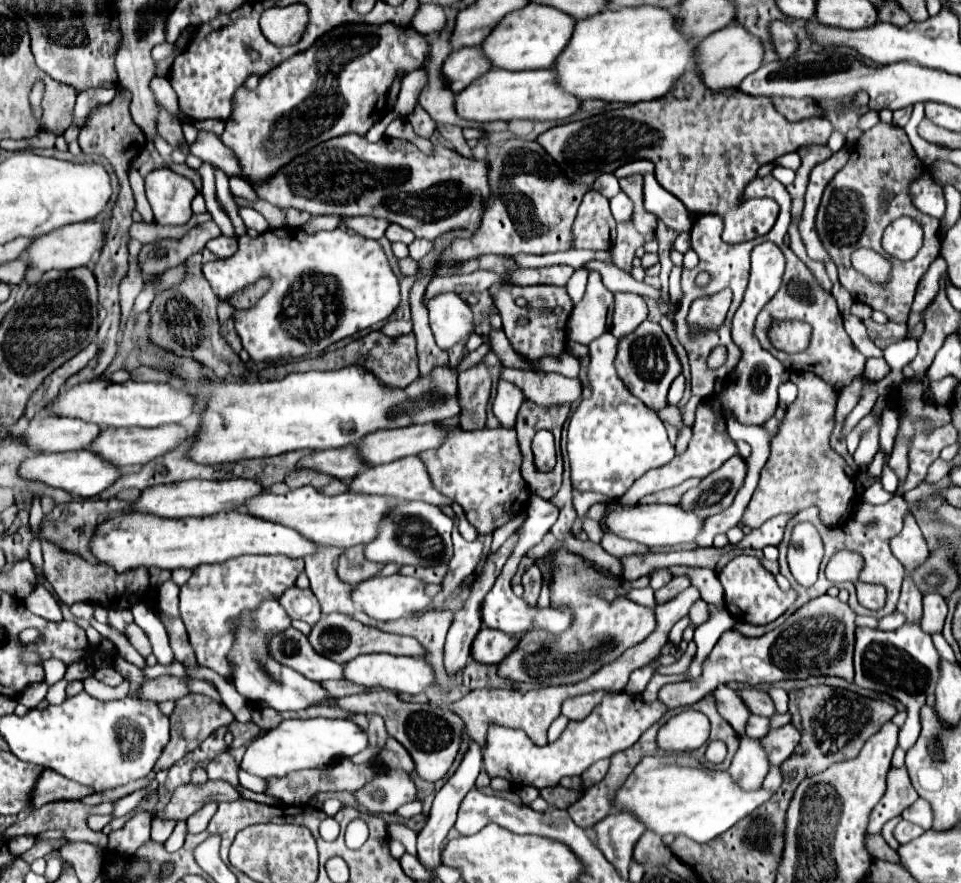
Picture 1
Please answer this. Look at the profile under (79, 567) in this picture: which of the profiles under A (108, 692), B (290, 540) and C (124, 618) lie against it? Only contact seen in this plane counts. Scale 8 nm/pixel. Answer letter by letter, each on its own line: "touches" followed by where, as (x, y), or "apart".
A: apart
B: touches (120, 573)
C: touches (118, 609)

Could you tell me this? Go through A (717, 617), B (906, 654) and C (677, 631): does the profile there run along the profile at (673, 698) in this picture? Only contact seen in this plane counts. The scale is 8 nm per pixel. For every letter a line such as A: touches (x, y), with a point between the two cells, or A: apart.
A: touches (708, 654)
B: touches (853, 653)
C: apart

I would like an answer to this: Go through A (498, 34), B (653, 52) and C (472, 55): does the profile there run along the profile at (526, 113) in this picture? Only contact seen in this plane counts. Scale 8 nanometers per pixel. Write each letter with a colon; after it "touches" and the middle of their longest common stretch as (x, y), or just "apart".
A: touches (520, 70)
B: touches (562, 87)
C: touches (473, 81)

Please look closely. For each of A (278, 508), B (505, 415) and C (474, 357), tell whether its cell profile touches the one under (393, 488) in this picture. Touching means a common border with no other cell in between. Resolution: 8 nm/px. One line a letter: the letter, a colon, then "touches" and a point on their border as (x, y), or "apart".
A: touches (372, 494)
B: apart
C: apart

